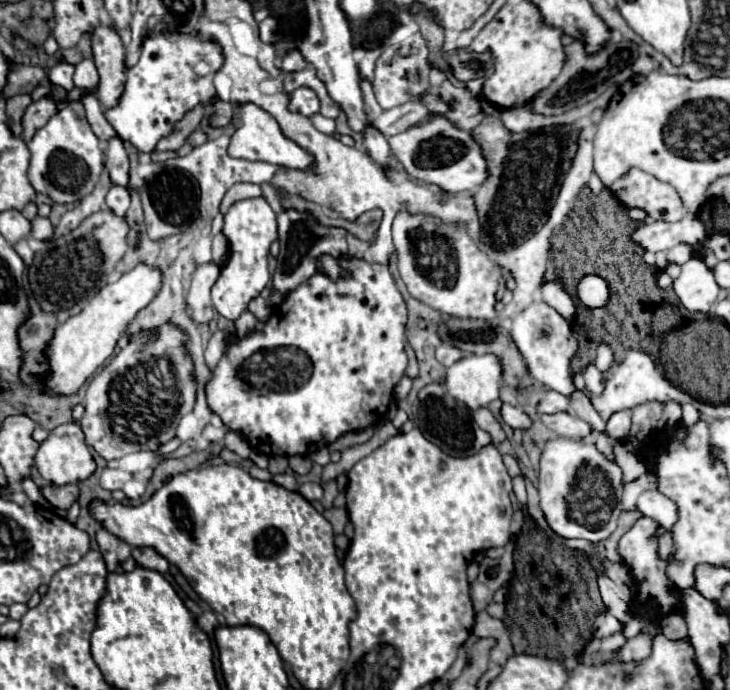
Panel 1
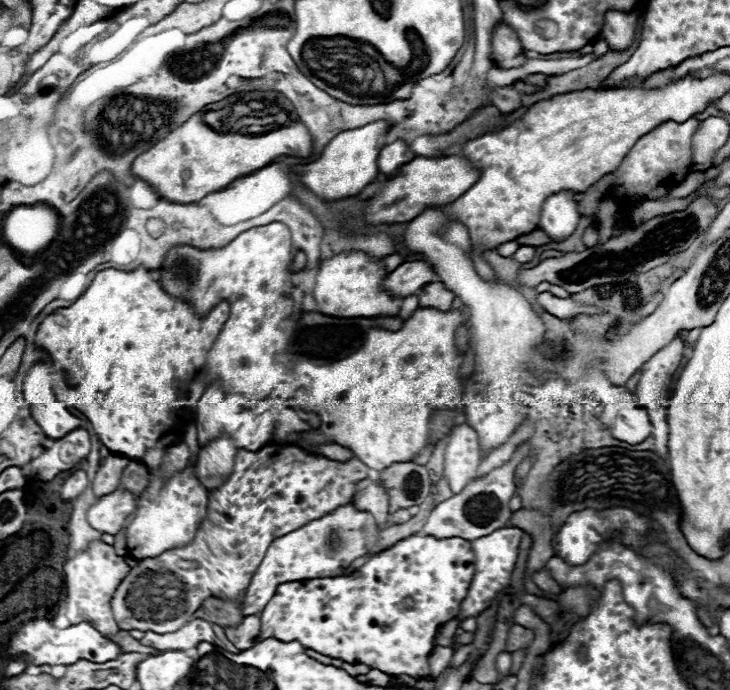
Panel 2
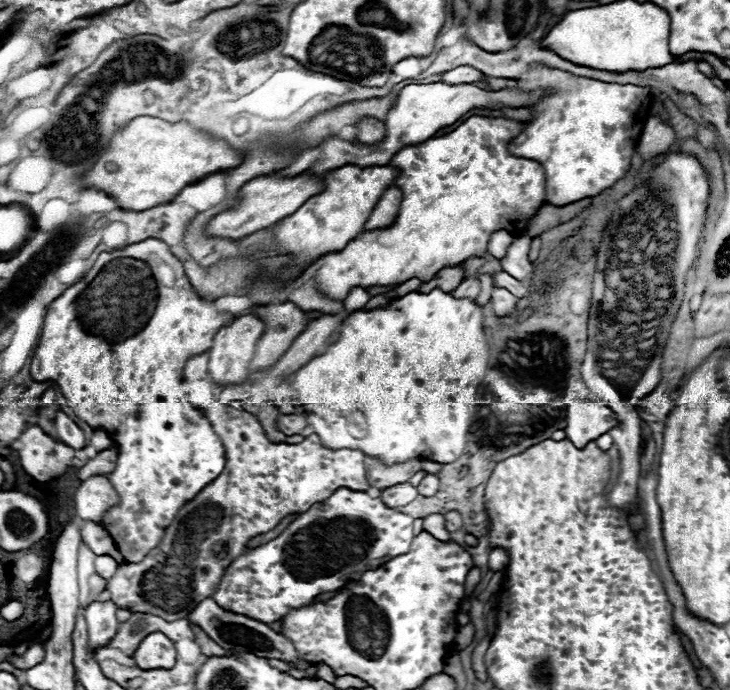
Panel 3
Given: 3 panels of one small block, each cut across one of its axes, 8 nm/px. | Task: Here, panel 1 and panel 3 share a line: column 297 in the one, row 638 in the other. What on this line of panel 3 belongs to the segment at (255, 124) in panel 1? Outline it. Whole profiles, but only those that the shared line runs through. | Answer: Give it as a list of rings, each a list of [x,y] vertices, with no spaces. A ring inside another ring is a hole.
[[[162,632],[148,634],[132,654],[140,668],[172,668],[176,664],[174,642]]]

